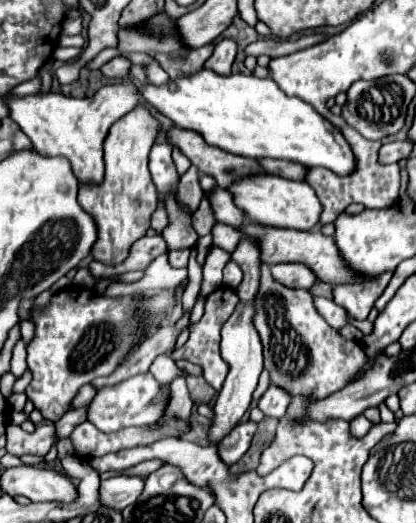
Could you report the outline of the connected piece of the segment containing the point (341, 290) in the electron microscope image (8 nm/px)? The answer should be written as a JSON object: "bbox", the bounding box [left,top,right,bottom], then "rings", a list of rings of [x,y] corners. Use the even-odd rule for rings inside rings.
{"bbox":[334,270,394,320],"rings":[[[388,270],[388,272],[382,272],[380,276],[374,276],[372,280],[366,280],[366,282],[352,282],[352,284],[334,286],[334,302],[338,306],[346,308],[346,312],[350,316],[354,316],[356,320],[364,320],[364,318],[368,318],[376,298],[388,286],[392,274],[394,272]]]}

